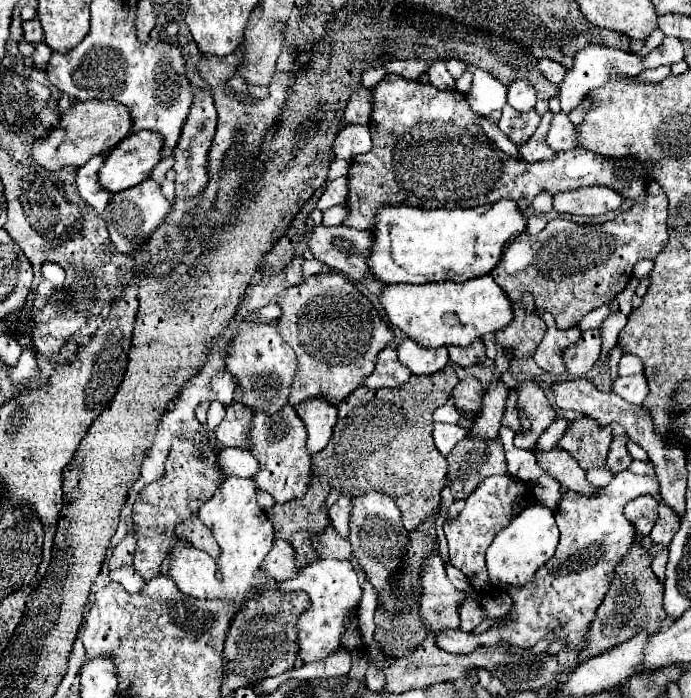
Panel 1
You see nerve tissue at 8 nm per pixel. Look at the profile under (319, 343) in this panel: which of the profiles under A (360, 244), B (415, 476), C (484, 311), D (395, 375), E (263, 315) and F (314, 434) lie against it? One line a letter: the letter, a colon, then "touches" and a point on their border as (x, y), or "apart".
A: touches (343, 274)
B: touches (349, 395)
C: touches (393, 327)
D: touches (375, 363)
E: touches (281, 311)
F: touches (317, 397)

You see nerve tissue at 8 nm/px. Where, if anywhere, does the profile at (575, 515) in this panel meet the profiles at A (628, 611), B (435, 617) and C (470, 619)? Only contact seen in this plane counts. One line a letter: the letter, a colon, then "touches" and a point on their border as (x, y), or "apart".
A: touches (604, 597)
B: touches (447, 628)
C: touches (464, 631)

